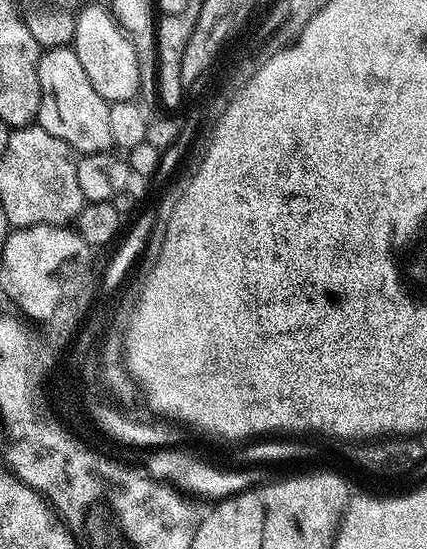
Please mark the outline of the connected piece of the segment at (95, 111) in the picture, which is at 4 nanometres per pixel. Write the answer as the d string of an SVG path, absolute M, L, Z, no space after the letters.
M74 47L46 49L40 55L36 70L39 83L39 115L37 117L39 127L49 130L49 134L53 134L53 138L61 138L61 142L68 144L71 151L76 154L108 151L112 147L109 131L111 104L105 98L101 98L101 94L97 94L97 90L93 90L93 82L89 82L89 78L85 78L85 69L77 59Z

